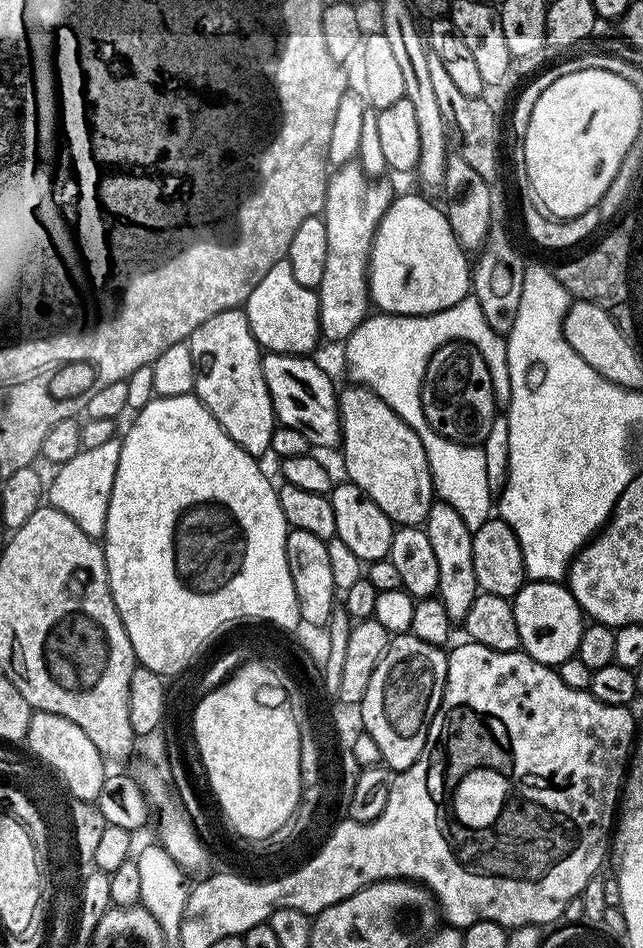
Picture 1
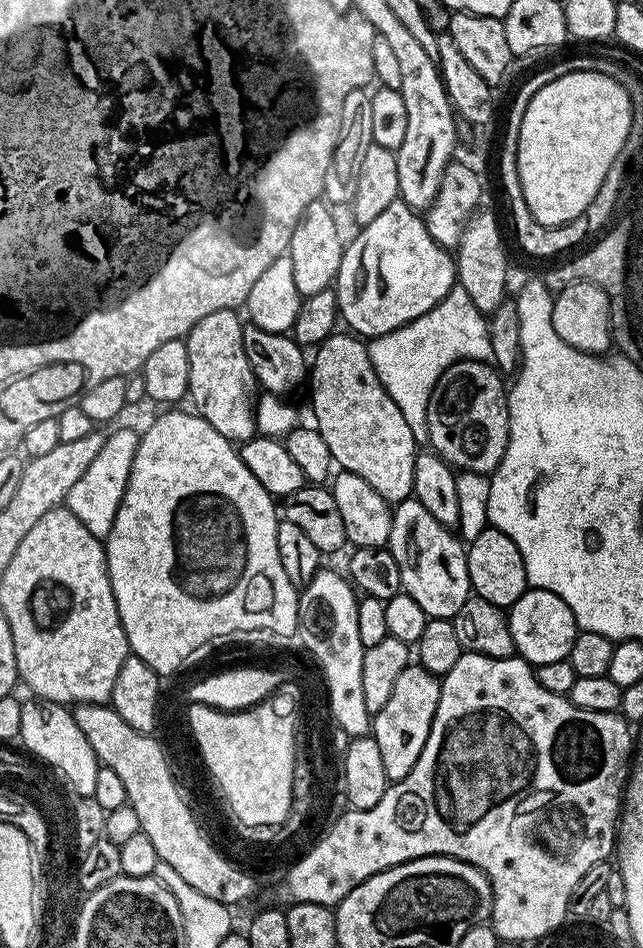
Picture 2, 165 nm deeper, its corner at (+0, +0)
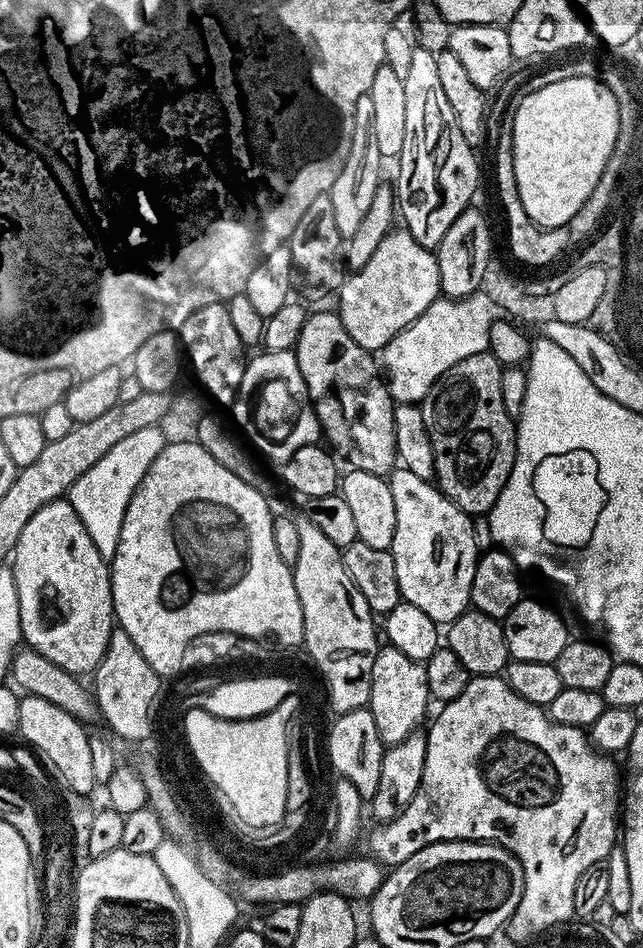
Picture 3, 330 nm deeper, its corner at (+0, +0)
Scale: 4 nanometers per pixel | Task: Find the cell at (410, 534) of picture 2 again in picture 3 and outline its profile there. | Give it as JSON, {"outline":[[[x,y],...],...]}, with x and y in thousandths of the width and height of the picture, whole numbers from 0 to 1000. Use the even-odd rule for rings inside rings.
{"outline":[[[625,493],[610,495],[602,503],[607,513],[607,521],[613,524],[613,572],[607,581],[613,584],[613,601],[619,601],[619,618],[622,619],[624,630],[633,636],[650,639],[650,643],[656,643],[656,648],[663,648],[681,660],[695,660],[709,654],[729,640],[734,628],[731,627],[731,618],[737,614],[737,601],[740,600],[740,592],[743,590],[743,579],[737,572],[737,555],[734,554],[736,545],[712,535],[706,530],[700,530],[700,525],[694,525],[691,520],[672,506],[658,506],[650,504],[638,496]]]}

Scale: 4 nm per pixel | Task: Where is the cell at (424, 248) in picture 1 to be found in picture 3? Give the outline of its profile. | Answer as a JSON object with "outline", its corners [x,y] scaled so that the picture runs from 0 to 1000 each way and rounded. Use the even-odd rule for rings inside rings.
{"outline":[[[631,243],[621,244],[602,245],[575,274],[549,286],[526,305],[526,328],[538,352],[580,373],[599,367],[686,311],[677,265],[650,259]]]}

